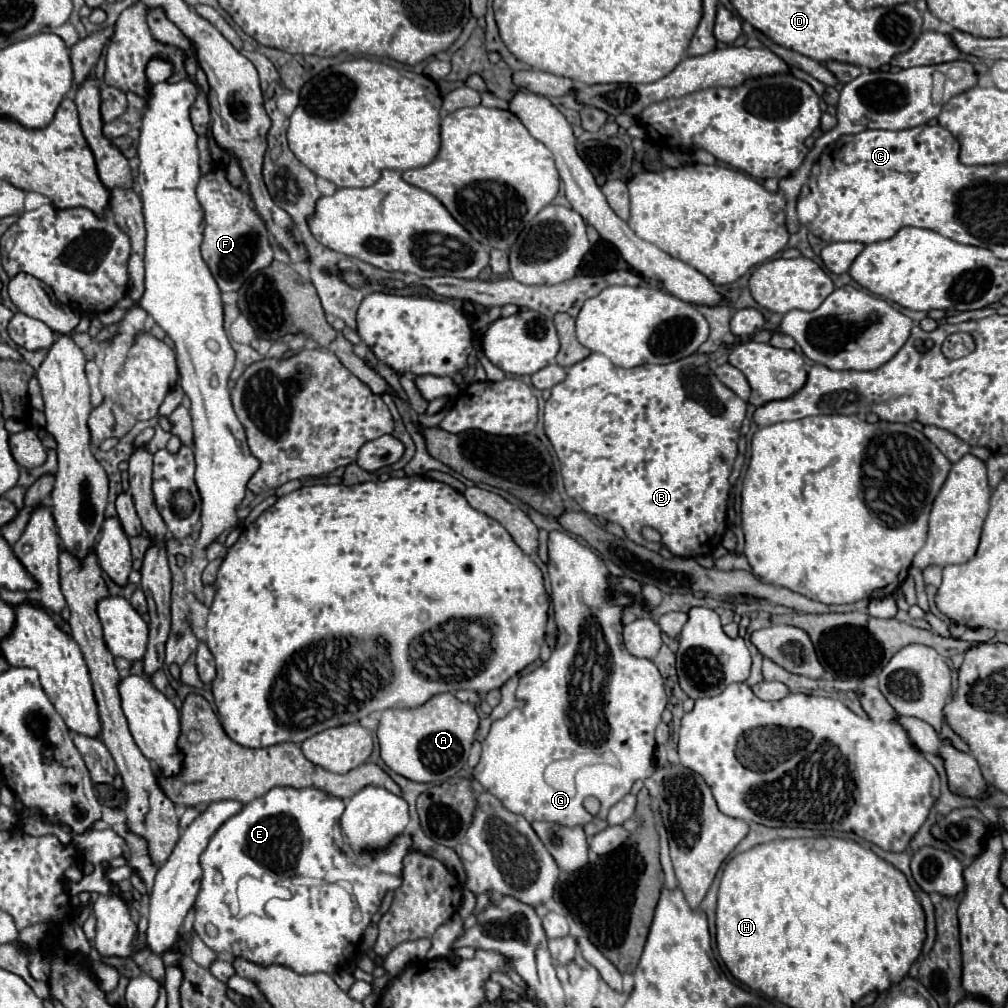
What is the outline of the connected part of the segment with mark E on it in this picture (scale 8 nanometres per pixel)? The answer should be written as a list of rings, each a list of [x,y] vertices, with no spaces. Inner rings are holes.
[[[273,788],[229,818],[213,834],[209,846],[201,854],[203,880],[195,902],[197,914],[193,924],[201,940],[215,952],[229,952],[255,964],[281,964],[299,974],[335,974],[353,956],[363,930],[379,910],[385,892],[395,890],[401,884],[401,860],[411,848],[411,836],[399,836],[385,850],[373,852],[371,858],[357,856],[353,851],[351,855],[342,852],[348,850],[349,842],[343,832],[342,839],[337,834],[341,814],[343,800],[323,790]],[[207,924],[217,928],[217,936],[205,932]]]

